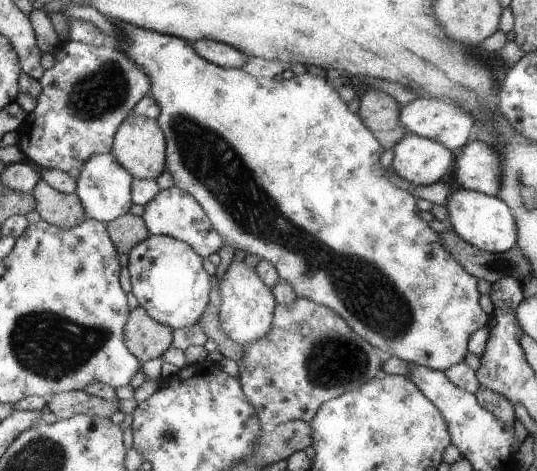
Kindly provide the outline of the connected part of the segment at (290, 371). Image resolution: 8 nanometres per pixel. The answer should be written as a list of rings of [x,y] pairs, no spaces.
[[[297,297],[291,306],[276,304],[269,332],[257,342],[243,346],[241,358],[237,362],[237,378],[241,382],[247,402],[255,408],[259,425],[270,430],[288,421],[310,422],[327,400],[335,399],[381,376],[381,364],[384,359],[385,355],[363,337],[358,336],[338,314],[325,306],[313,304],[311,300]]]

